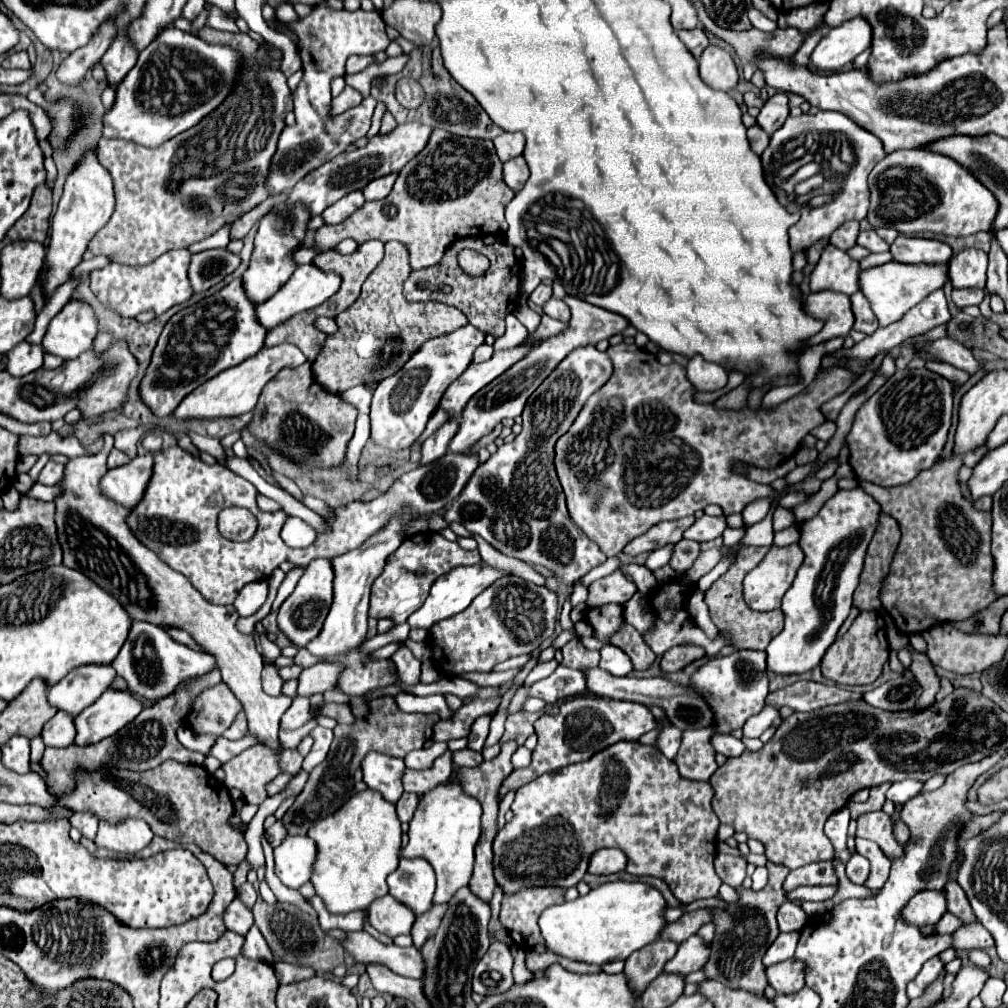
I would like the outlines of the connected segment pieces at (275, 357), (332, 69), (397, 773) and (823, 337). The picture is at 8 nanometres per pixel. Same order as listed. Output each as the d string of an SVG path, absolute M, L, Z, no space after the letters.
M281 343L275 347L263 347L255 357L235 365L235 369L227 369L227 373L219 373L219 377L207 381L207 385L200 385L191 393L191 397L183 399L183 405L175 411L177 417L201 417L201 419L215 419L215 417L237 417L251 411L257 405L257 399L263 387L283 369L283 367L299 367L305 363L305 355L293 343Z
M327 3L315 5L307 17L287 23L287 29L295 33L295 47L303 63L303 79L293 93L297 125L283 129L275 161L271 163L271 177L267 181L271 193L293 189L293 185L307 173L331 161L351 143L367 135L377 101L369 96L357 107L331 117L331 79L345 75L345 63L349 55L373 55L385 50L390 44L386 27L381 13L377 11L345 11L333 9Z
M371 751L365 755L361 769L363 769L363 781L367 783L369 789L379 791L383 799L387 799L389 803L399 801L403 793L401 777L405 773L403 759Z
M829 289L807 295L805 309L813 317L821 317L821 321L825 321L825 327L815 337L809 339L809 345L817 345L833 337L849 335L855 321L849 297L845 293L837 293Z

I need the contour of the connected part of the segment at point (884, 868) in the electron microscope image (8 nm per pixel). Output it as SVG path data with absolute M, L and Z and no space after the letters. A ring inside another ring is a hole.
M857 837L855 843L857 843L857 853L865 855L871 861L871 873L869 873L869 879L865 881L865 887L867 889L881 889L883 881L887 881L891 861L885 857L885 853L879 849L879 845L875 845L873 841Z

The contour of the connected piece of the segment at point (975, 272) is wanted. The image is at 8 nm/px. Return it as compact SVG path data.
M963 249L949 261L951 285L955 289L984 289L987 281L988 254L981 249Z

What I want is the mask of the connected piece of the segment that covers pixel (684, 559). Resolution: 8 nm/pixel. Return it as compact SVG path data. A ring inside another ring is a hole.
M679 541L675 547L673 547L673 555L671 555L671 561L669 565L675 569L675 571L685 571L689 569L695 559L699 555L699 543L697 541Z

